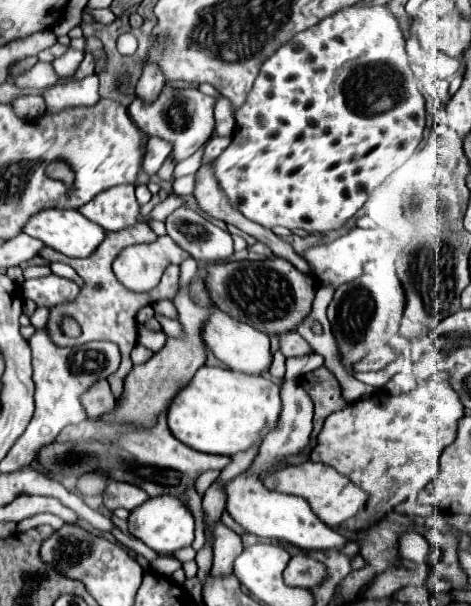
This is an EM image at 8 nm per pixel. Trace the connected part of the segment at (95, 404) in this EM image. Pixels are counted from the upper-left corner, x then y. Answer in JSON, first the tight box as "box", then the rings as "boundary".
{"box":[82,380,114,420],"boundary":[[[102,380],[102,384],[94,384],[94,388],[82,396],[82,404],[86,404],[86,414],[92,420],[110,412],[110,408],[114,408],[114,394],[110,390],[110,384],[106,380]]]}

